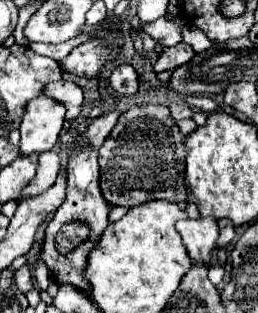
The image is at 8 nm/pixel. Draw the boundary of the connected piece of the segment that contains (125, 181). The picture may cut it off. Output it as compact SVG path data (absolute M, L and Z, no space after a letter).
M132 105L124 111L100 149L100 189L110 205L136 207L144 201L166 199L184 201L188 197L184 185L186 137L170 117L166 105Z

